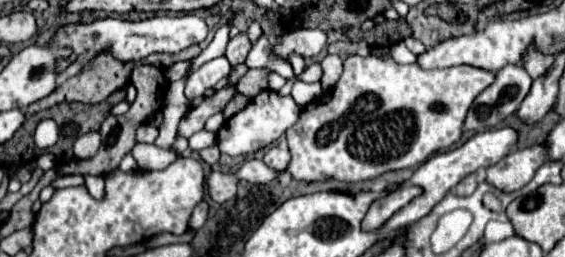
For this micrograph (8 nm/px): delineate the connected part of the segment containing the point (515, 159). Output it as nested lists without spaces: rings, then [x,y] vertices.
[[[546,143],[516,149],[488,169],[486,181],[506,193],[518,191],[534,177],[534,173],[542,167],[546,159],[548,159]]]

